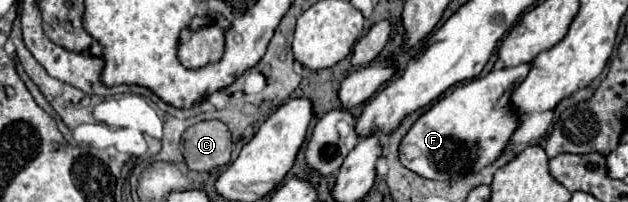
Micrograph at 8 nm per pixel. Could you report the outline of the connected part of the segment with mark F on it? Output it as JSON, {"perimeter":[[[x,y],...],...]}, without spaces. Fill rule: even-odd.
{"perimeter":[[[531,64],[491,70],[489,74],[457,86],[451,94],[437,100],[411,126],[399,146],[399,156],[405,168],[429,180],[461,180],[467,174],[477,174],[485,166],[503,156],[511,136],[517,130],[519,116],[511,102],[513,86],[523,80]]]}

